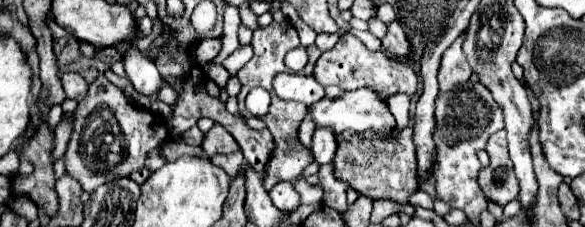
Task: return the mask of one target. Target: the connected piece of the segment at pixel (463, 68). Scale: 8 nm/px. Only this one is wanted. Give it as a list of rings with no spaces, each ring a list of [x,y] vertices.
[[[461,34],[443,54],[441,68],[439,68],[439,90],[449,92],[457,84],[463,84],[471,78],[473,70],[461,52],[461,44],[465,42],[465,34]]]

